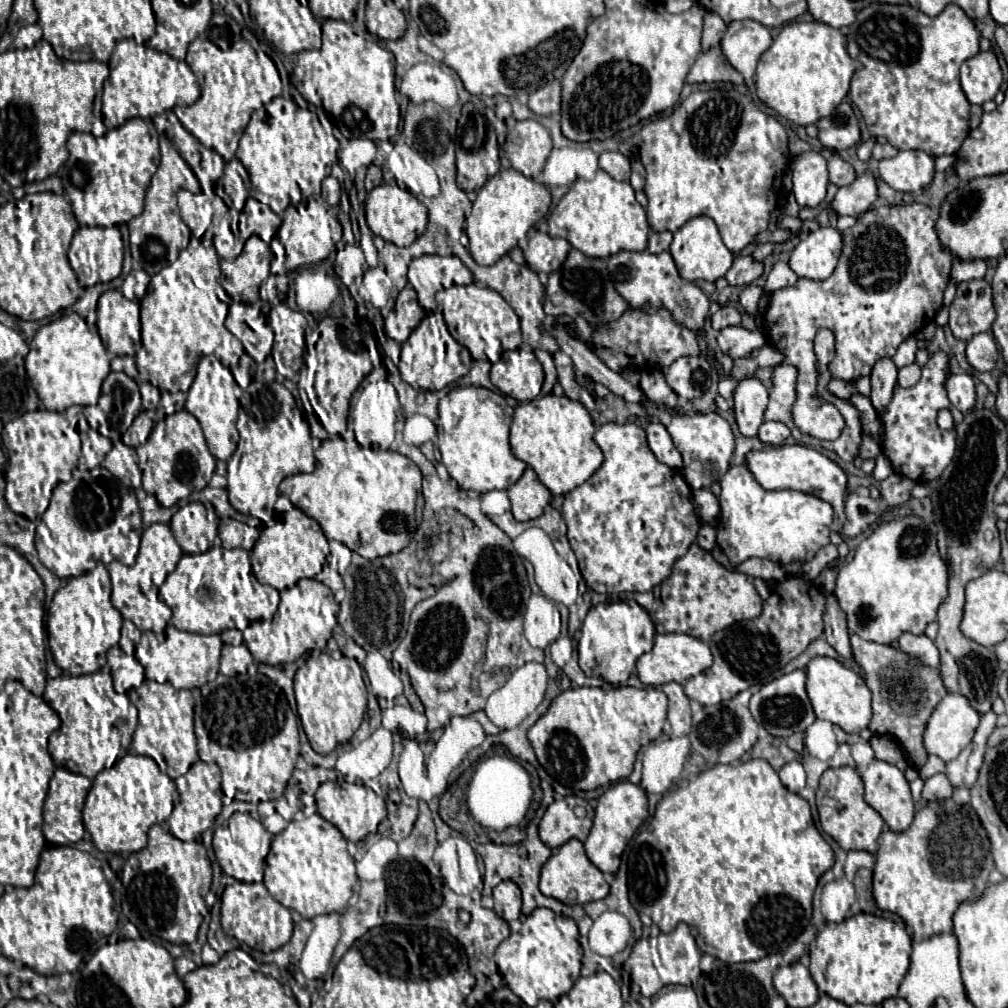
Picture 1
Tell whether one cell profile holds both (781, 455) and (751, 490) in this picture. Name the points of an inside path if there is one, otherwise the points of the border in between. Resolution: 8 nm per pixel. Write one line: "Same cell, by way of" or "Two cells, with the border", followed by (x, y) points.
Two cells, with the border (747, 463), (748, 468), (752, 471), (754, 478), (760, 483), (762, 488), (766, 490), (792, 489), (813, 494), (832, 505), (833, 518)

